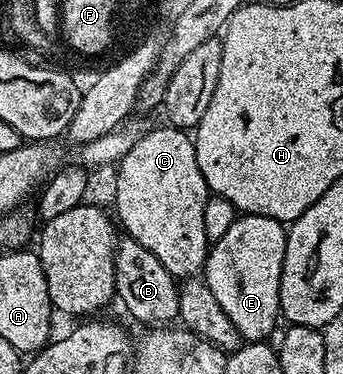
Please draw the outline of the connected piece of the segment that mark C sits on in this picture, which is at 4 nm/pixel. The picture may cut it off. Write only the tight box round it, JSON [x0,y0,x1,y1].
[113,127,212,278]

